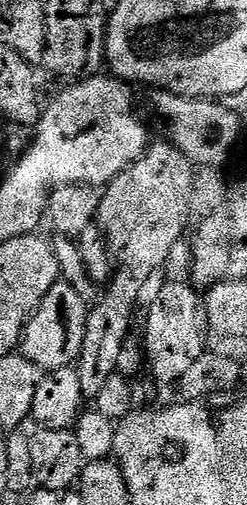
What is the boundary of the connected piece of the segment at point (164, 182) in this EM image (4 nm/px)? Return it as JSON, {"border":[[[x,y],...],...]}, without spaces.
{"border":[[[163,140],[152,147],[150,145],[141,159],[135,160],[104,187],[97,222],[110,251],[113,250],[129,269],[147,272],[151,267],[163,265],[170,256],[188,220],[191,220],[185,184],[191,184],[194,173],[194,164]]]}

